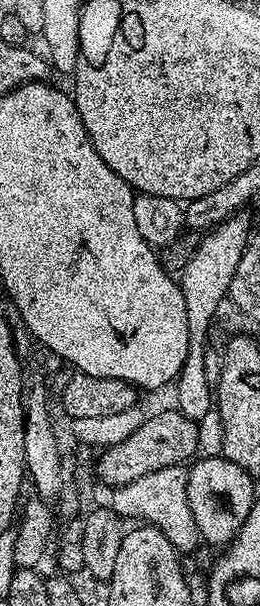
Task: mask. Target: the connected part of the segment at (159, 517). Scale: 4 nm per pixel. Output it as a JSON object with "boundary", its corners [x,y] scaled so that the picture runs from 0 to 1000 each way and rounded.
{"boundary":[[[681,769],[558,782],[469,804],[377,799],[354,812],[358,833],[423,840],[473,856],[523,855],[531,858],[519,860],[596,868],[631,880],[692,914],[738,911],[762,898],[769,899],[777,889],[750,856],[738,855],[735,837],[723,835],[715,781],[712,771]]]}

